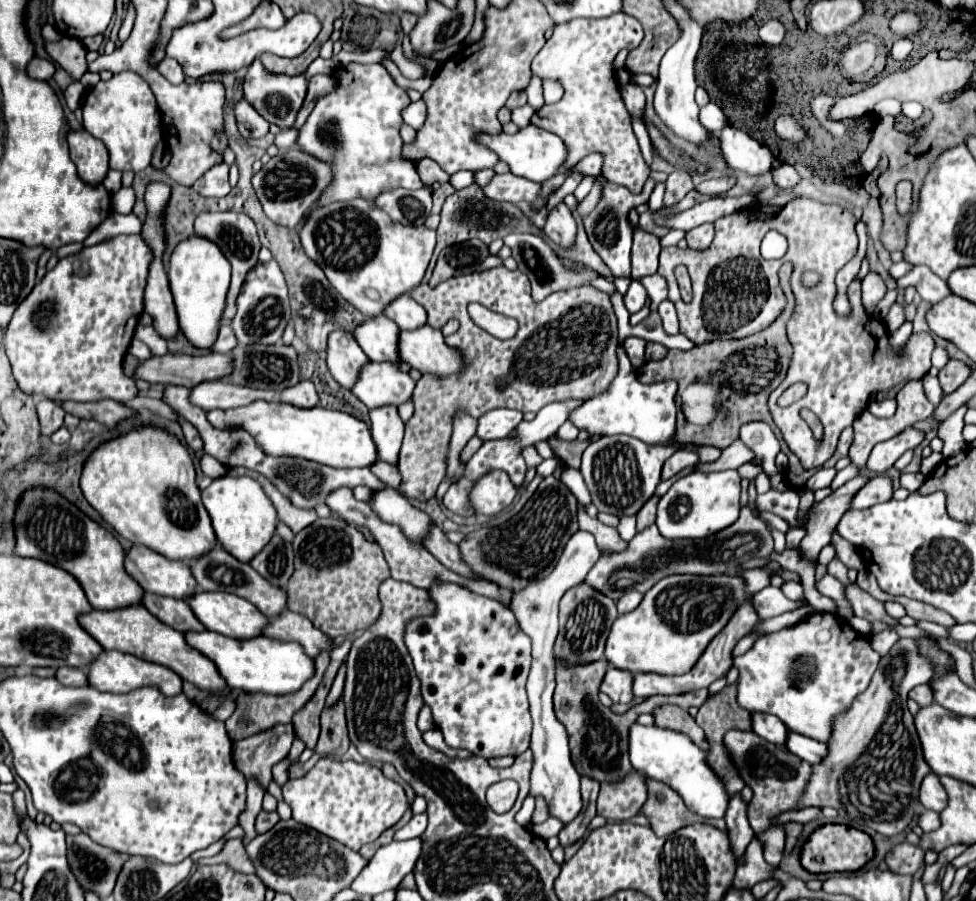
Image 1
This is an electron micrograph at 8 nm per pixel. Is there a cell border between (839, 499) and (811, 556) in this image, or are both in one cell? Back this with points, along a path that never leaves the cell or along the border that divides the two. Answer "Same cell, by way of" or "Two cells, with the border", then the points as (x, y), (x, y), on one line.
Same cell, by way of (820, 520)

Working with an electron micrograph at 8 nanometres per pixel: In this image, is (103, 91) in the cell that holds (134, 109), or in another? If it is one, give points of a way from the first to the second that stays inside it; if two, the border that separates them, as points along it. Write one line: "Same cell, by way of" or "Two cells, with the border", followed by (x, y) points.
Same cell, by way of (116, 99)

